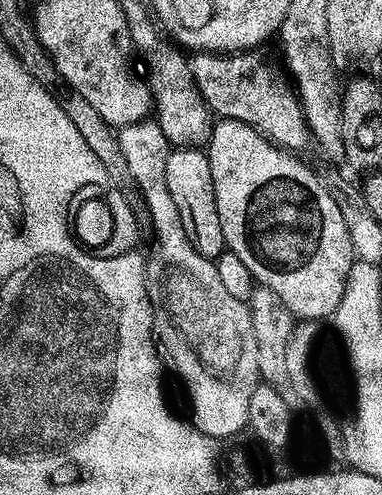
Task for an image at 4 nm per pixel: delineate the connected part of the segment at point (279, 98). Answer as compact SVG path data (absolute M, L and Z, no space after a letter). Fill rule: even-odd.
M266 50L241 51L233 55L198 54L193 57L192 74L209 109L220 118L236 119L254 127L276 145L299 151L310 133L300 102L289 77Z

